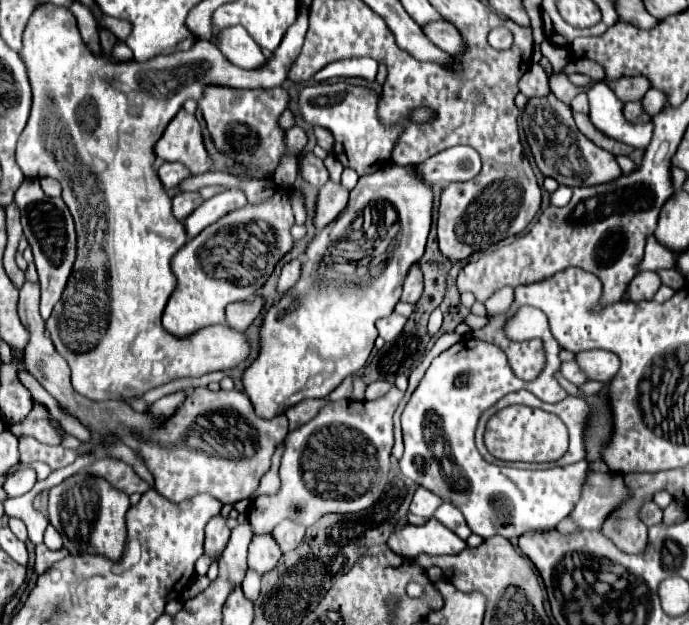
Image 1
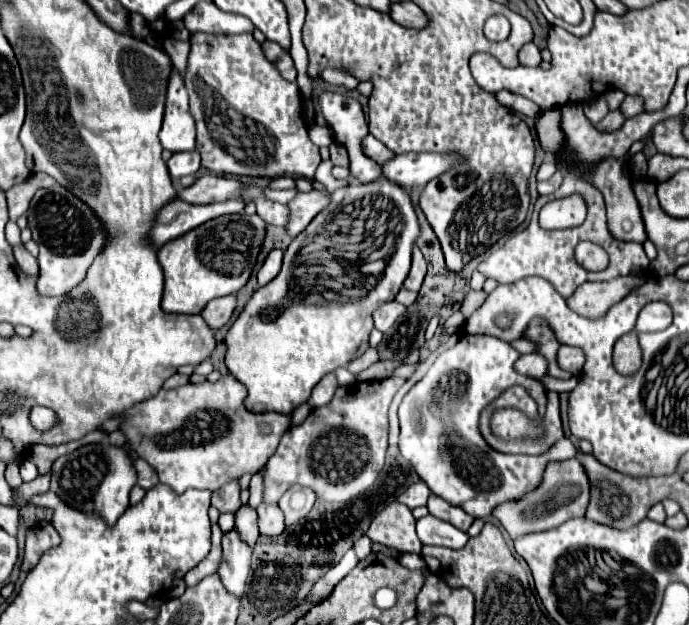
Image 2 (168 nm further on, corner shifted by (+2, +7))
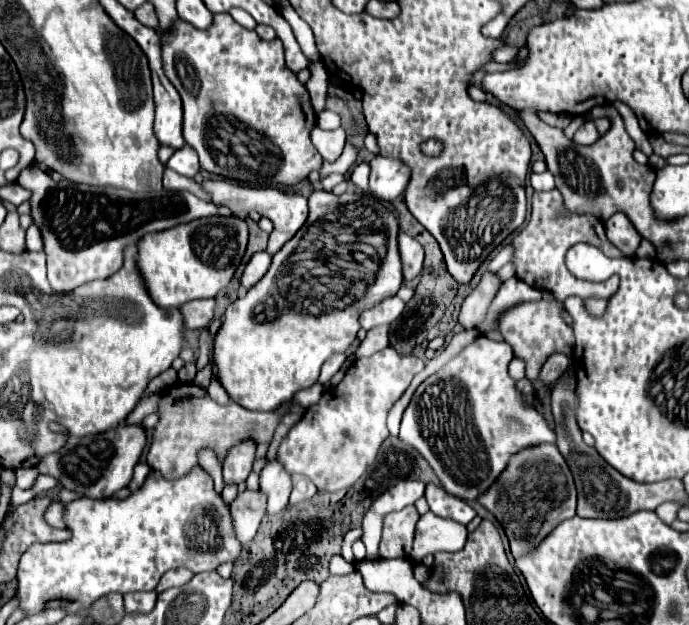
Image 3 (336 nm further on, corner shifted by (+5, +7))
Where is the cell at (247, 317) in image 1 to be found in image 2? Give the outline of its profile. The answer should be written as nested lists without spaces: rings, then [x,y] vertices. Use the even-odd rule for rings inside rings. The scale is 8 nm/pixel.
[[[223,296],[223,298],[217,298],[217,300],[211,300],[201,316],[203,320],[209,324],[209,328],[213,330],[219,330],[223,324],[227,324],[227,320],[231,318],[235,310],[235,296]]]

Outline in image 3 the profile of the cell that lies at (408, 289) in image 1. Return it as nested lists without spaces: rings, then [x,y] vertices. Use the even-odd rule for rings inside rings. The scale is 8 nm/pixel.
[[[400,232],[398,236],[400,242],[400,256],[404,264],[404,282],[412,282],[414,278],[420,276],[422,272],[422,262],[424,262],[424,250],[422,246],[408,234]]]

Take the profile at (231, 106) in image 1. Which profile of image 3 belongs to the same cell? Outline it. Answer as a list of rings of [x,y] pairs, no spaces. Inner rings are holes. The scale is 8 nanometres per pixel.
[[[214,14],[214,24],[206,30],[178,20],[178,24],[162,36],[162,62],[168,80],[182,98],[184,140],[198,152],[202,170],[242,184],[294,186],[322,166],[322,156],[310,142],[316,112],[310,104],[306,86],[286,68],[284,48],[278,38],[266,42],[254,30],[246,30],[234,22],[230,14]]]

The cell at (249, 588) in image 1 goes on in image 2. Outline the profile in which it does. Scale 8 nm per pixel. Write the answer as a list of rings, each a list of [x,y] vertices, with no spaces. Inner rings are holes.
[[[243,504],[243,508],[237,510],[237,514],[235,514],[235,524],[243,532],[243,536],[247,538],[245,542],[255,546],[255,542],[259,538],[259,532],[257,532],[257,510],[251,508],[249,504]]]

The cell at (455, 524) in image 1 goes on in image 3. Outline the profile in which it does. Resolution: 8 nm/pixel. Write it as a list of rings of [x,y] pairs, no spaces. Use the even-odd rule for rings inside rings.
[[[436,484],[426,486],[426,500],[428,500],[430,510],[440,518],[448,518],[448,520],[454,520],[460,524],[468,524],[476,516],[474,508],[468,502],[456,500],[454,496],[446,494]]]

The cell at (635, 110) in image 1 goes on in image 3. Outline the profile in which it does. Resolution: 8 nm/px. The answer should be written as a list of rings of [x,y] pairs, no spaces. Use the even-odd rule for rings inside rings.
[[[586,120],[584,126],[574,134],[574,140],[576,140],[578,144],[594,144],[598,138],[600,138],[600,134],[598,134],[598,130],[596,130],[594,120]]]

